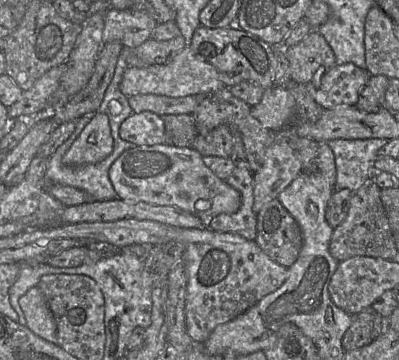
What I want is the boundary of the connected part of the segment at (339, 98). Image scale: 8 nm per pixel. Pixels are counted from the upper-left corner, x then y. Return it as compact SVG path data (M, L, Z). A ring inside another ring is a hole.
M353 63L336 64L319 72L305 87L325 110L336 106L356 106L370 76L366 69Z

